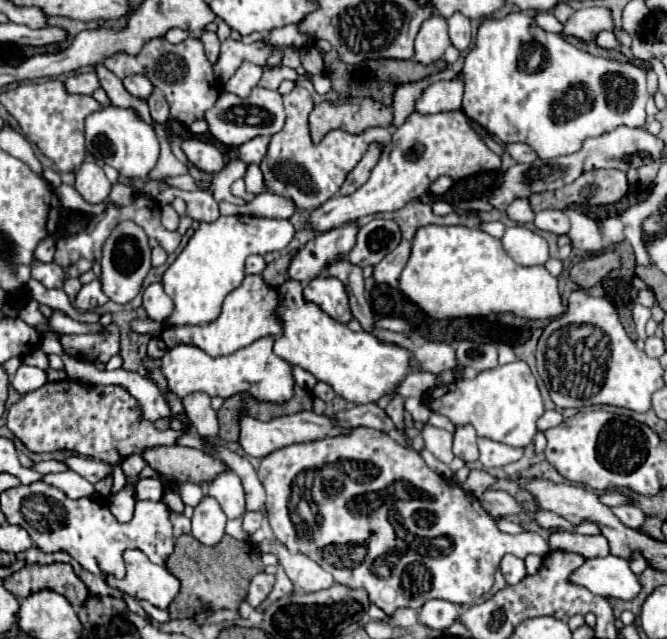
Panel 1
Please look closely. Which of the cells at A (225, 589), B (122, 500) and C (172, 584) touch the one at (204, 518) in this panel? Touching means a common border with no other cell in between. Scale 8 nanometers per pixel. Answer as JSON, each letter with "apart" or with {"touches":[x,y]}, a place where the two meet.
{"A":{"touches":[202,542]},"B":"apart","C":"apart"}

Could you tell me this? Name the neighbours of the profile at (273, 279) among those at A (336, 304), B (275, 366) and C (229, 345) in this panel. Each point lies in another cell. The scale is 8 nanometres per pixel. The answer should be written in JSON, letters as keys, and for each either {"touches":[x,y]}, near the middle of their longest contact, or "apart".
{"A":"apart","B":"apart","C":{"touches":[267,283]}}

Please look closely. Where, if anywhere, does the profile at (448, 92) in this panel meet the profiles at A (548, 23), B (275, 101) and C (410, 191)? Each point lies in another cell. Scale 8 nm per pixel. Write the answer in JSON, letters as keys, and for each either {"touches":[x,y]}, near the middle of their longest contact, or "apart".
{"A":"apart","B":"apart","C":{"touches":[436,112]}}

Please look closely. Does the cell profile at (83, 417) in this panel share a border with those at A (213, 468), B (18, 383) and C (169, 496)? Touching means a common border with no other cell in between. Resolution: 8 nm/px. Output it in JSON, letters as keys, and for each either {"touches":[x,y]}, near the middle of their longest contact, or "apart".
{"A":{"touches":[158,446]},"B":{"touches":[35,389]},"C":"apart"}

